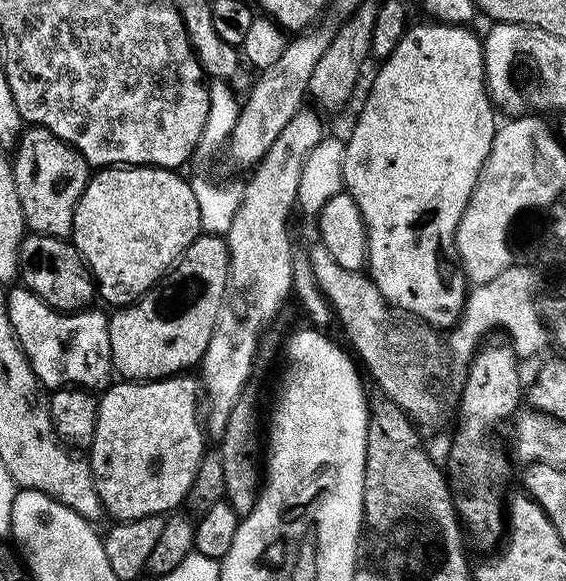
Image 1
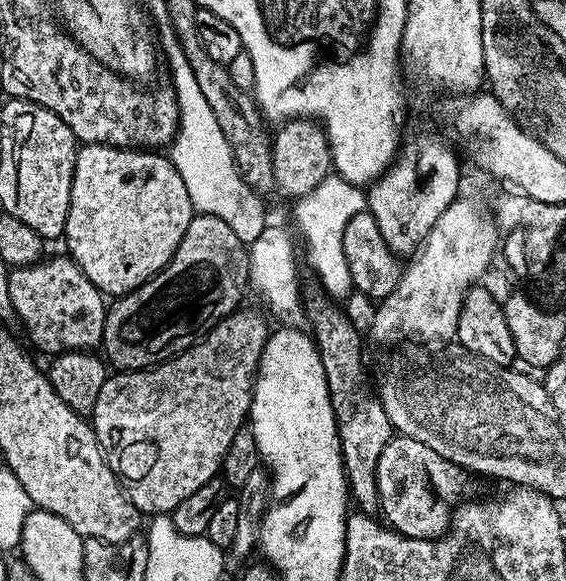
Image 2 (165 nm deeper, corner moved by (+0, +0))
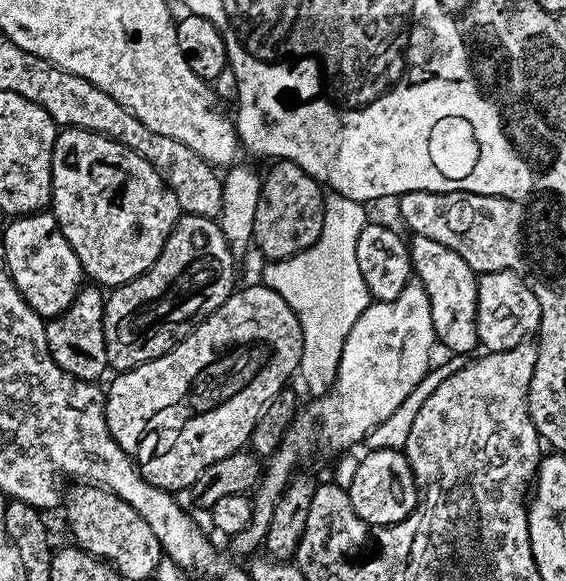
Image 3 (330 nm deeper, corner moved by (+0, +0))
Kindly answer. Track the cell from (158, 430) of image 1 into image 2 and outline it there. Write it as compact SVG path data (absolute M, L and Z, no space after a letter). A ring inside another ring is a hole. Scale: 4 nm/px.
M237 310L229 314L218 326L209 330L208 335L203 340L198 341L193 348L188 348L184 352L170 360L165 360L163 364L156 365L155 368L146 368L135 372L117 371L109 375L108 381L102 386L101 392L98 393L98 403L94 406L90 423L96 432L96 437L100 443L100 449L104 452L104 461L110 466L112 473L118 478L118 482L124 487L124 493L134 502L134 506L141 514L169 513L176 509L178 502L185 498L190 498L198 486L203 486L206 482L217 479L221 471L226 450L230 450L230 442L234 442L234 434L245 427L248 420L248 408L252 404L252 386L256 382L256 372L259 370L259 360L262 358L263 348L267 344L270 335L270 327L256 312L244 312Z

